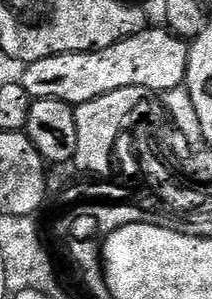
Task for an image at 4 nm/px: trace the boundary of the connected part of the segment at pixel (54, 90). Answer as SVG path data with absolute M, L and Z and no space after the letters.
M148 26L121 42L96 52L66 52L26 65L21 82L36 100L57 98L69 105L84 104L101 94L125 86L143 88L149 94L162 94L184 87L189 66L189 44L166 27Z

